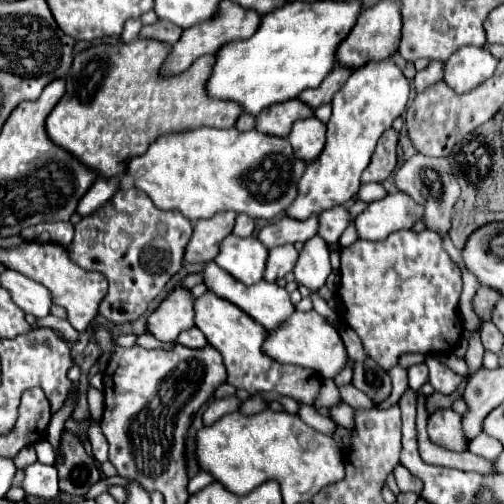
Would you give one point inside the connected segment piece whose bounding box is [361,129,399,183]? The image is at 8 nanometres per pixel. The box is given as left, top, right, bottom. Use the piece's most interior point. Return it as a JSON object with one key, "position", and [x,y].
{"position":[383,162]}

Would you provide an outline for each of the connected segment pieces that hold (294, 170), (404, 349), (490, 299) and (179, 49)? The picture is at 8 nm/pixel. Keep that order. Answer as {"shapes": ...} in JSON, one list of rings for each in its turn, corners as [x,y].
{"shapes":[[[[193,129],[183,133],[169,133],[159,137],[147,153],[141,157],[133,157],[129,161],[127,173],[133,177],[135,187],[145,191],[159,209],[177,209],[187,219],[209,219],[219,211],[237,211],[251,215],[251,219],[273,219],[273,217],[257,217],[257,213],[285,213],[287,207],[295,201],[297,183],[307,169],[307,163],[295,157],[293,147],[287,139],[265,135],[259,131],[241,133],[237,129]]],[[[395,231],[391,233],[387,239],[383,241],[355,241],[349,249],[341,249],[341,287],[339,287],[339,297],[345,305],[345,321],[349,323],[349,327],[353,327],[357,331],[357,335],[361,337],[363,341],[363,347],[365,351],[369,353],[371,359],[375,359],[385,371],[395,367],[397,365],[397,359],[399,355],[403,353],[409,353],[409,351],[419,351],[419,353],[447,353],[447,351],[453,351],[455,345],[459,343],[461,335],[463,335],[463,329],[461,329],[461,321],[459,321],[459,313],[457,313],[457,305],[459,305],[459,295],[461,295],[461,269],[451,261],[451,257],[447,255],[447,251],[443,249],[441,245],[441,239],[439,235],[435,235],[435,231],[421,231],[421,233],[415,233],[415,231]]],[[[479,287],[479,291],[473,297],[473,309],[475,309],[477,317],[483,321],[491,321],[491,307],[495,305],[495,301],[499,297],[501,297],[499,291],[489,289],[489,287]]],[[[223,1],[223,7],[217,15],[217,19],[211,19],[207,23],[199,23],[199,25],[183,31],[179,41],[169,49],[169,55],[167,55],[159,75],[161,77],[177,75],[179,71],[185,71],[197,57],[211,55],[211,53],[219,51],[219,47],[223,47],[223,43],[229,43],[229,41],[235,41],[235,39],[249,39],[257,31],[257,27],[259,27],[259,15],[255,11],[247,11],[233,1]]]]}

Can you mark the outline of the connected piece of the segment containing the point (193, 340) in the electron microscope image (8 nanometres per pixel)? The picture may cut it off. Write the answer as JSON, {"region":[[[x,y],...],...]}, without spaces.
{"region":[[[191,327],[187,331],[183,331],[179,337],[177,337],[177,343],[179,345],[185,345],[185,347],[205,347],[207,345],[207,337],[197,329],[197,327]]]}

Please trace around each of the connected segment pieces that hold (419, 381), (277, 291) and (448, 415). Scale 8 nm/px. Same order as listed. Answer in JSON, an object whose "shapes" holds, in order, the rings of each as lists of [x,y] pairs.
{"shapes":[[[[419,363],[415,367],[409,367],[409,387],[419,391],[423,383],[427,383],[427,365],[425,363]]],[[[213,261],[205,265],[203,277],[205,277],[205,285],[207,285],[213,293],[217,293],[217,295],[221,295],[223,299],[227,299],[227,301],[235,303],[237,307],[241,307],[245,313],[249,313],[255,321],[259,321],[261,325],[265,325],[269,331],[273,331],[275,327],[281,327],[281,325],[285,323],[285,319],[289,319],[289,317],[293,315],[293,311],[295,311],[295,305],[291,303],[289,293],[287,293],[283,287],[279,287],[277,283],[259,281],[259,283],[255,283],[253,287],[247,287],[247,285],[239,283],[237,279],[233,279],[231,275],[227,275],[223,269],[219,269]]],[[[447,409],[447,411],[435,411],[429,417],[429,425],[427,425],[427,433],[429,439],[449,451],[467,451],[469,439],[463,437],[463,415]]]]}

